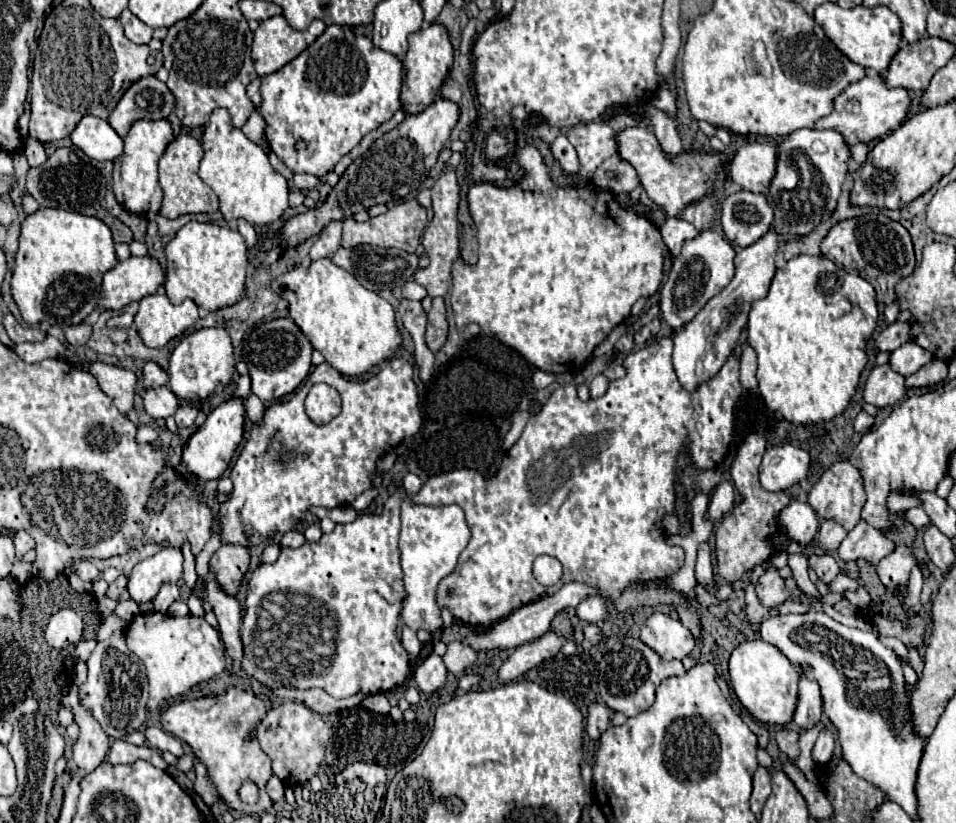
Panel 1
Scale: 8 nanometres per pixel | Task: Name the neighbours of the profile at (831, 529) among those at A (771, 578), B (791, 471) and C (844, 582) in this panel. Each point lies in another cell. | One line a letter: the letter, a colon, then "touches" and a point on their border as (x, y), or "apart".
A: apart
B: apart
C: apart

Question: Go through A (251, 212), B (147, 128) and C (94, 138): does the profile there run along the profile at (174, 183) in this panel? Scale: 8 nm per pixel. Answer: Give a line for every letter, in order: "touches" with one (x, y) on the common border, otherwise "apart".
A: touches (203, 180)
B: touches (158, 175)
C: apart

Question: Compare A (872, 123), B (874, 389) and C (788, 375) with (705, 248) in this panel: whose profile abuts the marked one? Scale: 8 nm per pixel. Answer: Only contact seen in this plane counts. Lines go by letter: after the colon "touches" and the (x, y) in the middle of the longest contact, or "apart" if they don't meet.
A: apart
B: apart
C: apart

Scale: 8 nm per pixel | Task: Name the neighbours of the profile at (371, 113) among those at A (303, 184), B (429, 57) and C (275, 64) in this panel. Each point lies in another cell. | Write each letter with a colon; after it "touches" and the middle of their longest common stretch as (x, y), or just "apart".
A: touches (307, 173)
B: touches (401, 83)
C: touches (297, 56)

